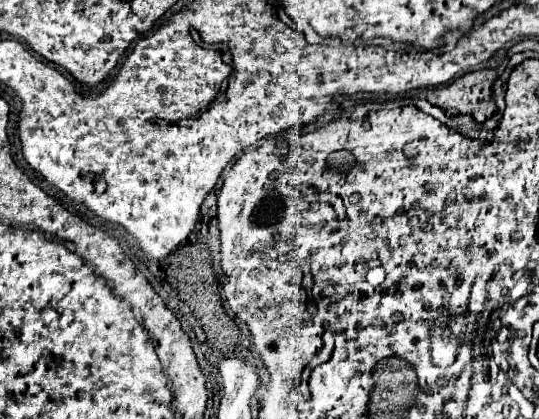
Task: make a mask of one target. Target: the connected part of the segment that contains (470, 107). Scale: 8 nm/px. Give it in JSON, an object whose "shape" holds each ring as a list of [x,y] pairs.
{"shape":[[[501,65],[497,69],[470,71],[446,87],[422,91],[422,99],[430,101],[432,105],[444,107],[448,115],[466,113],[482,123],[496,111],[496,105],[490,101],[490,87],[505,68]]]}

